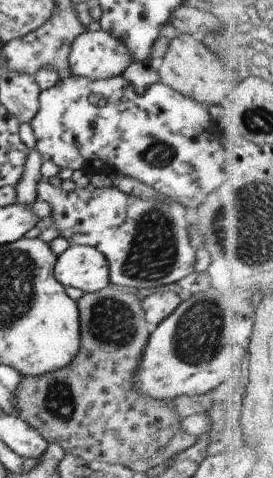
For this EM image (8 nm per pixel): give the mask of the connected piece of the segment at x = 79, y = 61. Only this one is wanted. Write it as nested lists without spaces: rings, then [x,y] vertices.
[[[105,31],[82,32],[71,41],[69,49],[68,65],[69,75],[85,77],[91,80],[103,80],[114,76],[120,76],[123,69],[133,62],[124,43],[119,42],[114,36]]]

